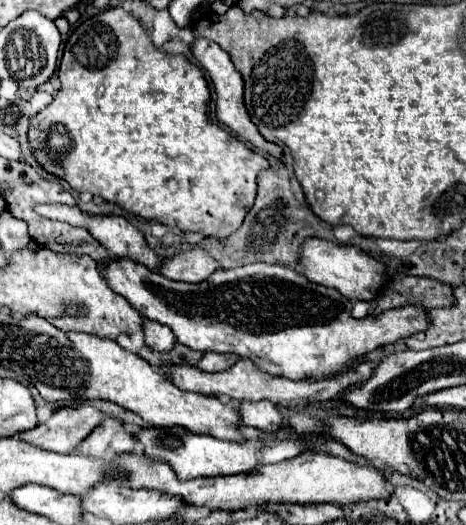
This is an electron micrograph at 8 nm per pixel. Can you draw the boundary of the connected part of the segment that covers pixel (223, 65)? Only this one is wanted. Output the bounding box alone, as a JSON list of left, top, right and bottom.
[193,37,283,159]

